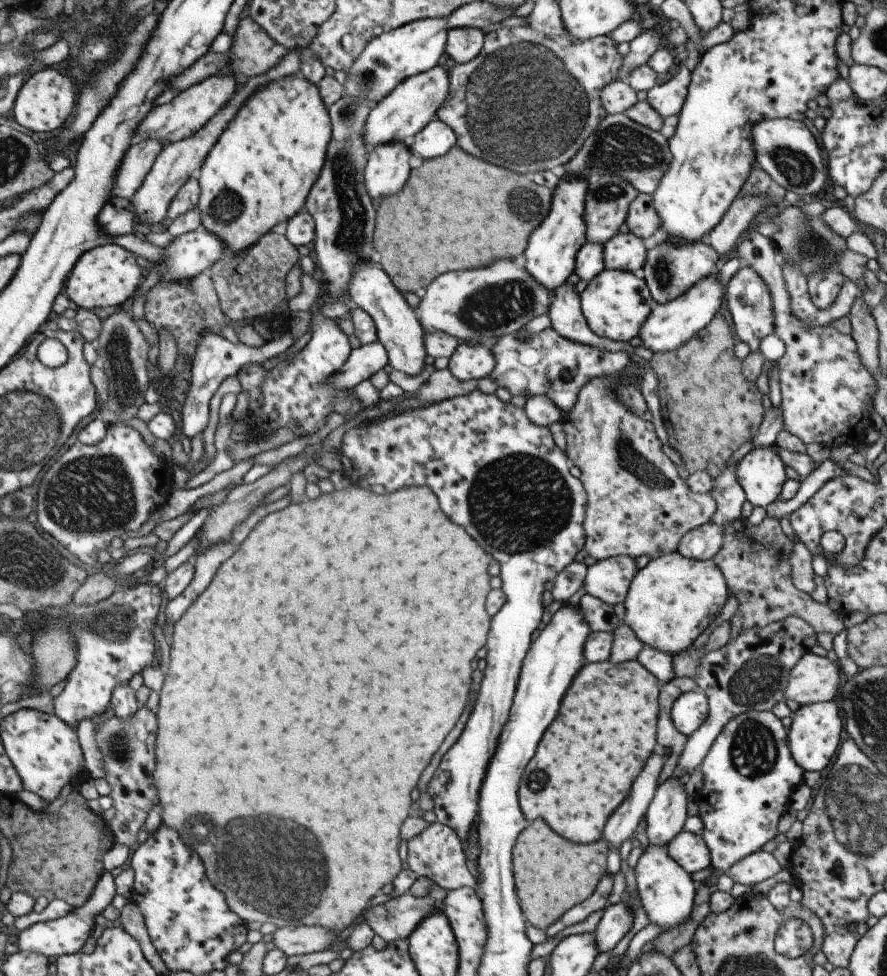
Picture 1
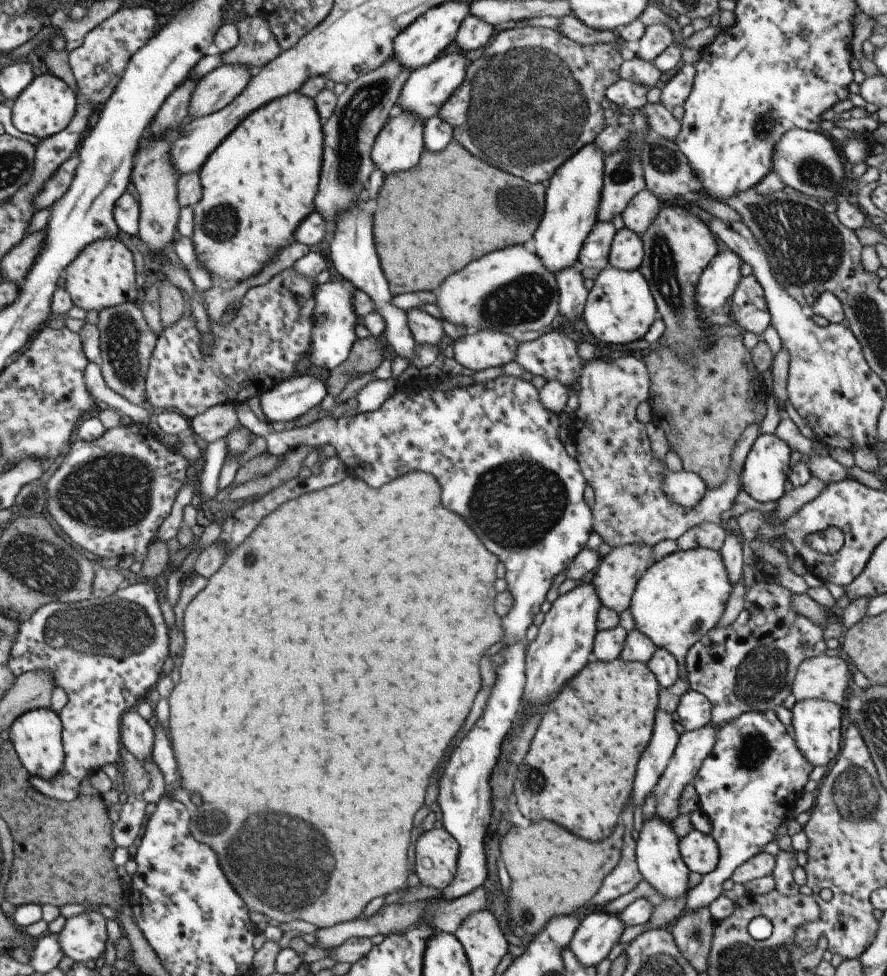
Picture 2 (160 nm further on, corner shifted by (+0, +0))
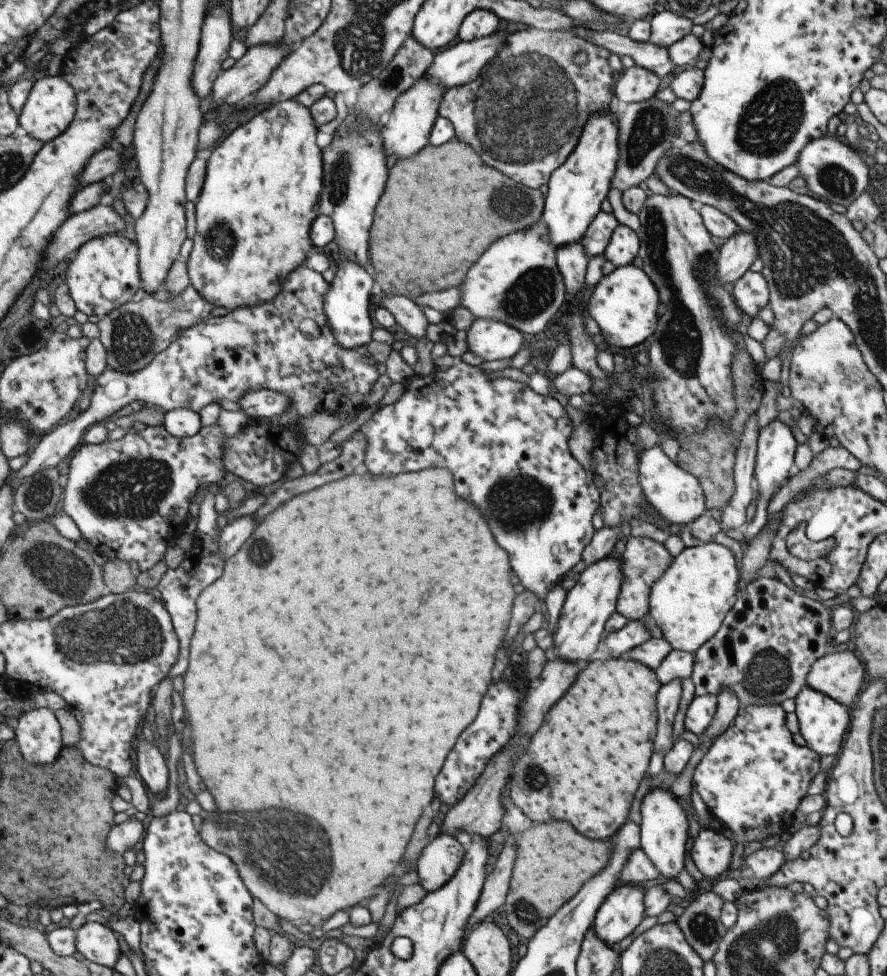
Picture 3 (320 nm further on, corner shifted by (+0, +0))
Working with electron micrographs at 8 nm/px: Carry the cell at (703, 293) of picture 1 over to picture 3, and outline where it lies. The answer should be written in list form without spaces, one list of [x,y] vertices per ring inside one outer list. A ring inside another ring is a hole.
[[[738,229],[728,236],[718,249],[716,277],[728,288],[751,266],[757,258],[757,245],[754,236]]]

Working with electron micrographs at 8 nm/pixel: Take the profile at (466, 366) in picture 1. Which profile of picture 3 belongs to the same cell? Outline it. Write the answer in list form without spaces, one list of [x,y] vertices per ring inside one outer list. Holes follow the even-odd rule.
[[[476,318],[466,330],[468,351],[484,361],[512,356],[523,346],[521,333],[508,324],[493,319]]]

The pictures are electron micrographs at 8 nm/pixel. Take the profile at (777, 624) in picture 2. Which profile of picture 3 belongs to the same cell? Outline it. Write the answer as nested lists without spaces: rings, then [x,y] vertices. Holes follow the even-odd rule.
[[[759,578],[754,582],[747,582],[745,588],[742,591],[737,592],[736,601],[729,609],[729,612],[723,617],[719,628],[715,631],[715,634],[704,642],[694,654],[694,663],[692,666],[692,673],[690,676],[691,682],[694,686],[695,695],[715,695],[720,693],[720,690],[725,687],[729,687],[735,695],[737,695],[739,706],[767,706],[767,705],[779,705],[785,698],[794,698],[795,695],[806,684],[805,675],[809,672],[811,665],[819,658],[827,653],[827,646],[833,633],[832,624],[830,623],[831,614],[830,610],[824,608],[821,602],[817,600],[811,600],[807,597],[798,596],[795,591],[790,590],[785,584],[781,583],[777,579]]]

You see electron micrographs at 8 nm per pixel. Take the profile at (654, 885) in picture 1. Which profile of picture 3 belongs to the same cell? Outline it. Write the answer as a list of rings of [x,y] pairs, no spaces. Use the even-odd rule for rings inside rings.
[[[659,786],[647,791],[640,802],[641,820],[638,825],[640,849],[660,872],[661,880],[673,879],[683,869],[683,854],[687,842],[687,816],[677,803],[677,797],[676,793]]]

